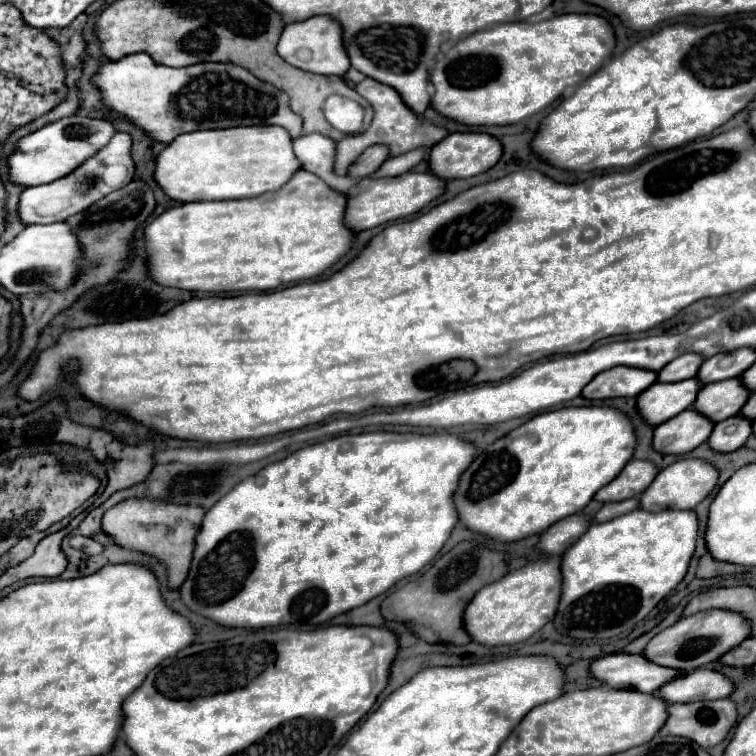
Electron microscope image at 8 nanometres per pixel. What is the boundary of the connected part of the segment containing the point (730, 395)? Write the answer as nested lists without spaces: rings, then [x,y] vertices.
[[[727,378],[703,386],[695,400],[695,408],[707,418],[711,416],[713,422],[721,422],[737,416],[749,396],[751,392],[745,388],[741,378]]]

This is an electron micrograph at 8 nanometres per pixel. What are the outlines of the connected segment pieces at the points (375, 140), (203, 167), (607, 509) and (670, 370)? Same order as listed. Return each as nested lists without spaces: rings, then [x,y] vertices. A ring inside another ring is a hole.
[[[365,78],[363,82],[359,82],[357,86],[357,92],[373,106],[373,122],[371,126],[365,130],[365,132],[359,132],[359,134],[351,134],[351,136],[345,136],[343,140],[337,142],[337,160],[335,160],[335,172],[337,174],[345,174],[347,168],[361,156],[361,152],[367,148],[367,146],[373,146],[373,144],[387,144],[391,148],[391,156],[401,156],[405,152],[411,152],[411,150],[417,150],[417,148],[425,148],[427,152],[431,150],[431,146],[435,146],[439,140],[443,140],[449,132],[429,120],[425,120],[423,116],[417,116],[401,98],[401,94],[387,86],[387,84],[381,84],[373,78]]]
[[[239,126],[177,136],[157,156],[155,180],[169,198],[179,202],[251,198],[279,190],[299,168],[301,162],[293,154],[293,140],[285,128]]]
[[[629,498],[629,500],[621,500],[621,502],[607,502],[597,514],[595,514],[595,522],[607,522],[613,520],[621,514],[627,514],[631,510],[639,508],[639,500],[637,498]]]
[[[687,352],[679,358],[675,358],[673,362],[669,362],[661,372],[659,372],[659,382],[675,382],[675,380],[683,380],[683,378],[691,378],[697,376],[701,364],[705,362],[705,358],[701,354],[695,352]]]

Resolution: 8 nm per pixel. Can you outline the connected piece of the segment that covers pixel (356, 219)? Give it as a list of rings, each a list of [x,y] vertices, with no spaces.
[[[405,172],[401,176],[393,178],[365,178],[357,186],[353,186],[347,192],[347,212],[345,212],[345,224],[351,230],[367,230],[375,228],[399,218],[407,218],[411,214],[417,214],[421,208],[429,206],[433,200],[441,198],[445,194],[447,180],[431,174],[431,172]]]

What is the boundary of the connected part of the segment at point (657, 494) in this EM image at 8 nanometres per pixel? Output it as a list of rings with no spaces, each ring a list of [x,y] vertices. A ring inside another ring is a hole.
[[[681,458],[677,462],[673,462],[671,466],[663,468],[659,472],[659,476],[651,482],[651,486],[641,494],[641,508],[643,510],[667,510],[667,508],[675,508],[675,510],[691,510],[695,508],[717,484],[719,480],[719,470],[709,464],[707,460],[701,458]]]

